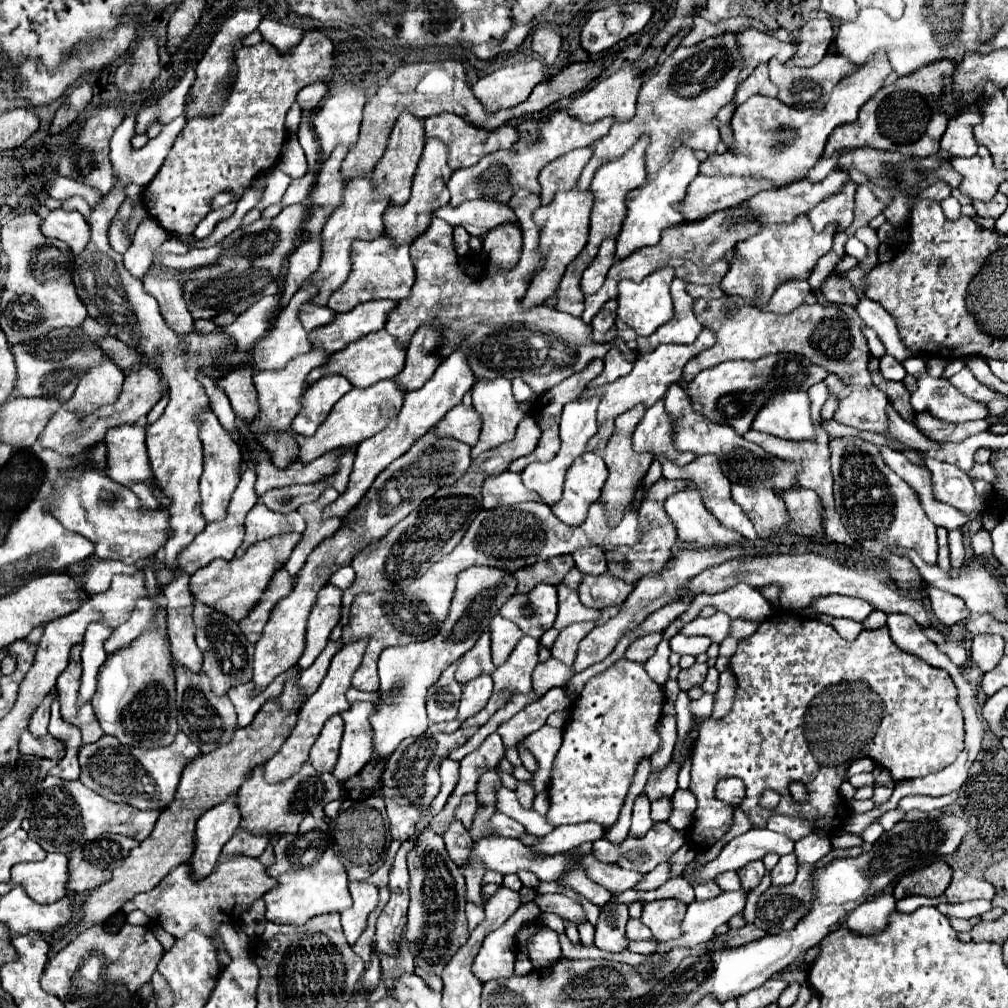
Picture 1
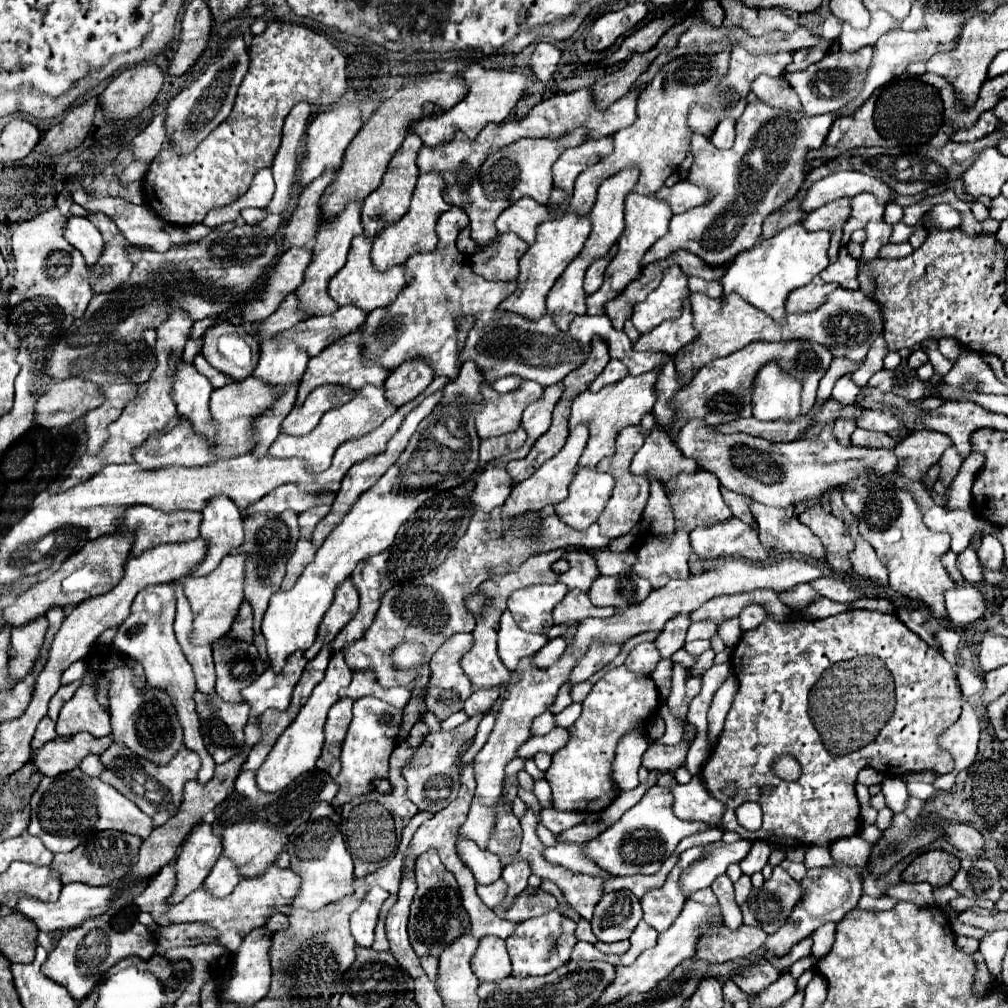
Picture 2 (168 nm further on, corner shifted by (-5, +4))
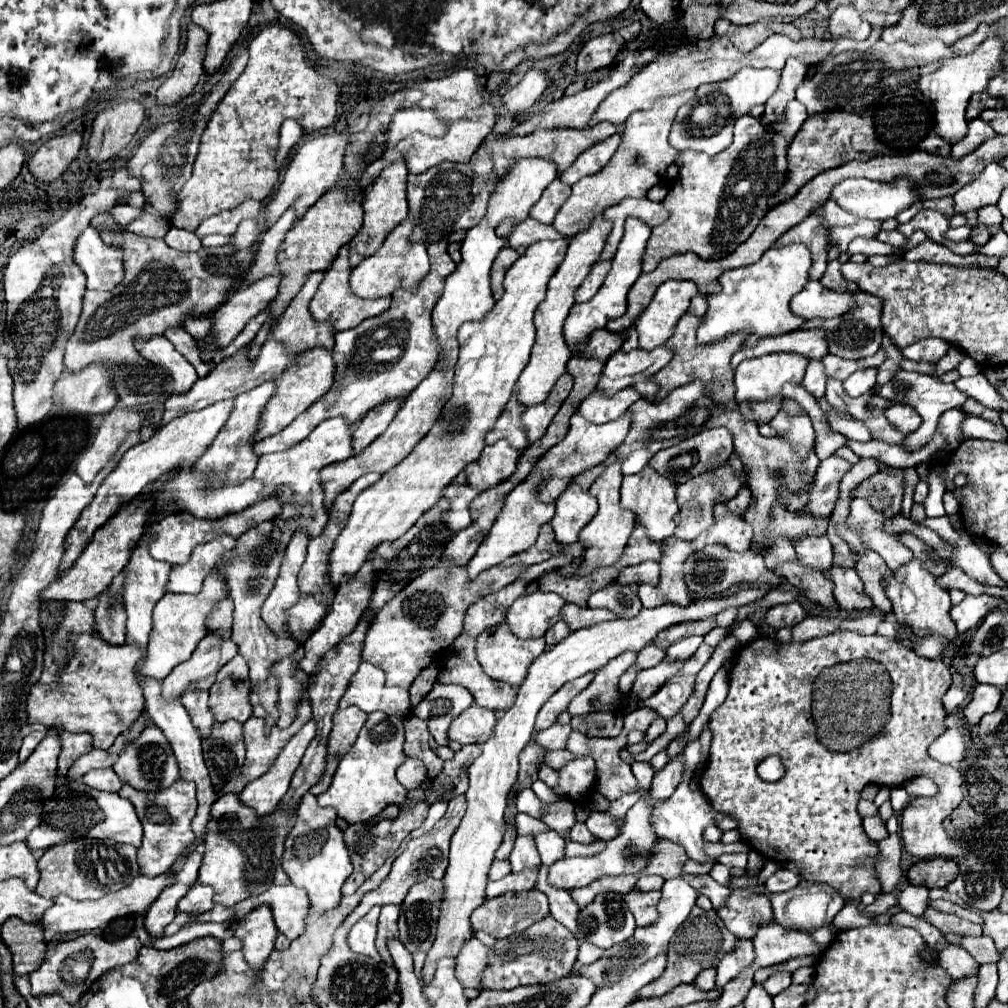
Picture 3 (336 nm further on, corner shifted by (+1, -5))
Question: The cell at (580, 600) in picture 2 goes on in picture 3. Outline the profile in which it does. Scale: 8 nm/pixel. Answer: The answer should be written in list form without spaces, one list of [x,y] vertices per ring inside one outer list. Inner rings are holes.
[[[565,603],[565,607],[561,609],[561,619],[573,629],[581,629],[581,627],[589,627],[593,623],[599,621],[609,621],[615,615],[607,609],[589,609],[589,607],[577,607],[573,603]]]

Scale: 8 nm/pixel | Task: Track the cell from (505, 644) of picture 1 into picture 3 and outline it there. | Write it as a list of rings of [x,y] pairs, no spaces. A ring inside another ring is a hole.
[[[503,621],[497,625],[497,631],[491,635],[489,631],[483,631],[477,639],[477,659],[481,661],[481,667],[485,669],[485,673],[491,679],[509,683],[513,687],[519,687],[525,679],[525,673],[529,669],[529,665],[543,653],[545,649],[545,639],[529,639],[529,641],[521,641],[517,637],[513,637],[509,625]]]

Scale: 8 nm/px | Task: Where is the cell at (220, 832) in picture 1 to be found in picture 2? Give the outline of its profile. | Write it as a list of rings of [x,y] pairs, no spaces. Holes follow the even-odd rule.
[[[199,824],[193,834],[185,840],[181,854],[175,864],[175,894],[171,894],[171,902],[181,902],[191,890],[197,890],[211,866],[221,856],[221,840],[211,832],[209,824]]]

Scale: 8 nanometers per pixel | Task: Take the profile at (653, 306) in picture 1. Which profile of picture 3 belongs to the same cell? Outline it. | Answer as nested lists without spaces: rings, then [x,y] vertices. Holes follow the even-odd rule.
[[[665,281],[659,285],[649,307],[639,315],[635,329],[639,333],[641,349],[655,349],[663,345],[675,331],[677,321],[689,309],[697,285],[689,281]]]

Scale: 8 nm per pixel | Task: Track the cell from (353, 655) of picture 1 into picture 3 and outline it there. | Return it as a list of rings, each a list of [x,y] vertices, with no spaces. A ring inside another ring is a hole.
[[[309,719],[295,735],[293,739],[281,749],[275,763],[269,767],[265,775],[251,781],[239,795],[239,799],[253,807],[259,815],[271,813],[277,803],[283,799],[283,795],[289,789],[289,783],[293,779],[293,773],[301,765],[301,759],[305,755],[305,749],[317,735],[317,721]]]

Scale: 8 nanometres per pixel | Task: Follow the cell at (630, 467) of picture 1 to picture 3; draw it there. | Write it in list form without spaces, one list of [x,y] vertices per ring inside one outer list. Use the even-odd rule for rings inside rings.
[[[617,459],[617,463],[605,467],[605,471],[601,473],[601,477],[589,489],[589,493],[593,493],[597,497],[597,501],[599,501],[599,511],[593,517],[593,521],[579,533],[579,541],[585,543],[583,563],[581,563],[579,571],[577,571],[579,575],[591,573],[593,567],[603,567],[603,565],[615,563],[623,555],[623,549],[627,545],[627,539],[629,539],[629,535],[631,535],[631,531],[635,527],[635,513],[633,511],[627,511],[627,509],[621,509],[621,505],[619,505],[621,479],[623,479],[621,459]]]

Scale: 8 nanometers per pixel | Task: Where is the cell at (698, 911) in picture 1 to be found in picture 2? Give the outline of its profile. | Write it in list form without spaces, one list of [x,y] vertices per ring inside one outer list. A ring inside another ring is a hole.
[[[689,900],[683,906],[679,918],[663,934],[659,934],[655,948],[645,950],[631,966],[615,968],[615,982],[611,982],[611,986],[607,986],[607,990],[603,990],[603,994],[599,996],[599,1002],[595,1002],[595,1006],[601,1006],[601,1002],[615,1002],[619,998],[627,998],[627,994],[639,994],[639,992],[653,990],[679,962],[683,962],[683,958],[695,956],[695,944],[701,936],[701,928],[705,928],[709,924],[709,920],[715,916],[721,916],[721,908],[717,904],[705,906],[705,904]]]

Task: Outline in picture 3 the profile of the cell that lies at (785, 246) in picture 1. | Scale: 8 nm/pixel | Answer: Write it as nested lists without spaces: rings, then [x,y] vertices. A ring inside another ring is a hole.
[[[791,243],[791,245],[771,247],[763,255],[763,259],[759,259],[753,265],[723,273],[719,279],[723,287],[721,293],[707,297],[709,309],[705,313],[705,323],[697,329],[697,343],[711,343],[723,339],[733,331],[743,331],[743,329],[751,329],[751,337],[749,341],[745,341],[745,345],[757,343],[757,339],[763,337],[795,331],[803,323],[803,319],[797,319],[791,313],[789,301],[809,281],[811,263],[813,261],[809,247],[803,243]]]

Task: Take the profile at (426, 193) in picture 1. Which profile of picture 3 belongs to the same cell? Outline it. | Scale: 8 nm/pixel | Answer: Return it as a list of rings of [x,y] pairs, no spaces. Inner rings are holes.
[[[407,217],[403,223],[399,223],[391,235],[385,239],[383,247],[367,257],[363,263],[359,263],[351,273],[351,287],[357,297],[363,299],[375,299],[375,295],[391,295],[397,287],[413,289],[417,287],[419,279],[423,279],[429,273],[429,255],[425,243],[417,243],[411,239],[413,233],[413,217]]]

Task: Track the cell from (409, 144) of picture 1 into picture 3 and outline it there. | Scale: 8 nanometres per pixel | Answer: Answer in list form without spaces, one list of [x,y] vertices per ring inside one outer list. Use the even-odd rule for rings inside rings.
[[[397,159],[393,165],[381,171],[381,175],[375,179],[375,183],[367,189],[363,197],[363,225],[357,231],[357,235],[349,241],[349,261],[351,267],[357,267],[365,257],[373,255],[385,241],[385,237],[407,217],[407,165],[405,159]]]

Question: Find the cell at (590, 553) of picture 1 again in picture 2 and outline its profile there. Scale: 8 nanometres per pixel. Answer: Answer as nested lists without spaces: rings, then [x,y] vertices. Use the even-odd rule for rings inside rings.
[[[599,550],[595,552],[597,558],[597,566],[599,572],[603,576],[611,576],[611,574],[619,574],[623,570],[631,570],[631,566],[635,564],[635,552],[609,552],[609,550]]]

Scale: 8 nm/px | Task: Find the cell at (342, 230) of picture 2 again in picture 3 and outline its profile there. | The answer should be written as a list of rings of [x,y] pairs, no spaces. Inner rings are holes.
[[[325,271],[309,273],[305,285],[293,297],[273,327],[273,337],[281,339],[281,343],[289,343],[289,347],[297,347],[297,351],[333,347],[333,325],[329,321],[315,321],[309,311],[309,303],[323,277]]]

